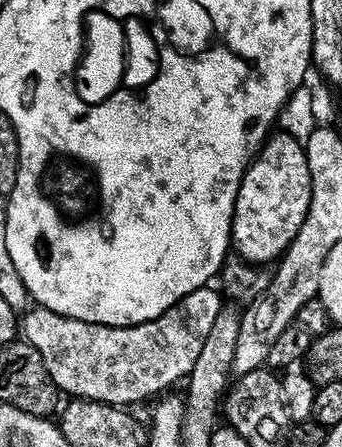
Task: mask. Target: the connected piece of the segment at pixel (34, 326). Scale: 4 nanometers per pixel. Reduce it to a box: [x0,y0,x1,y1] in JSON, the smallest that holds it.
[21,287,221,407]

